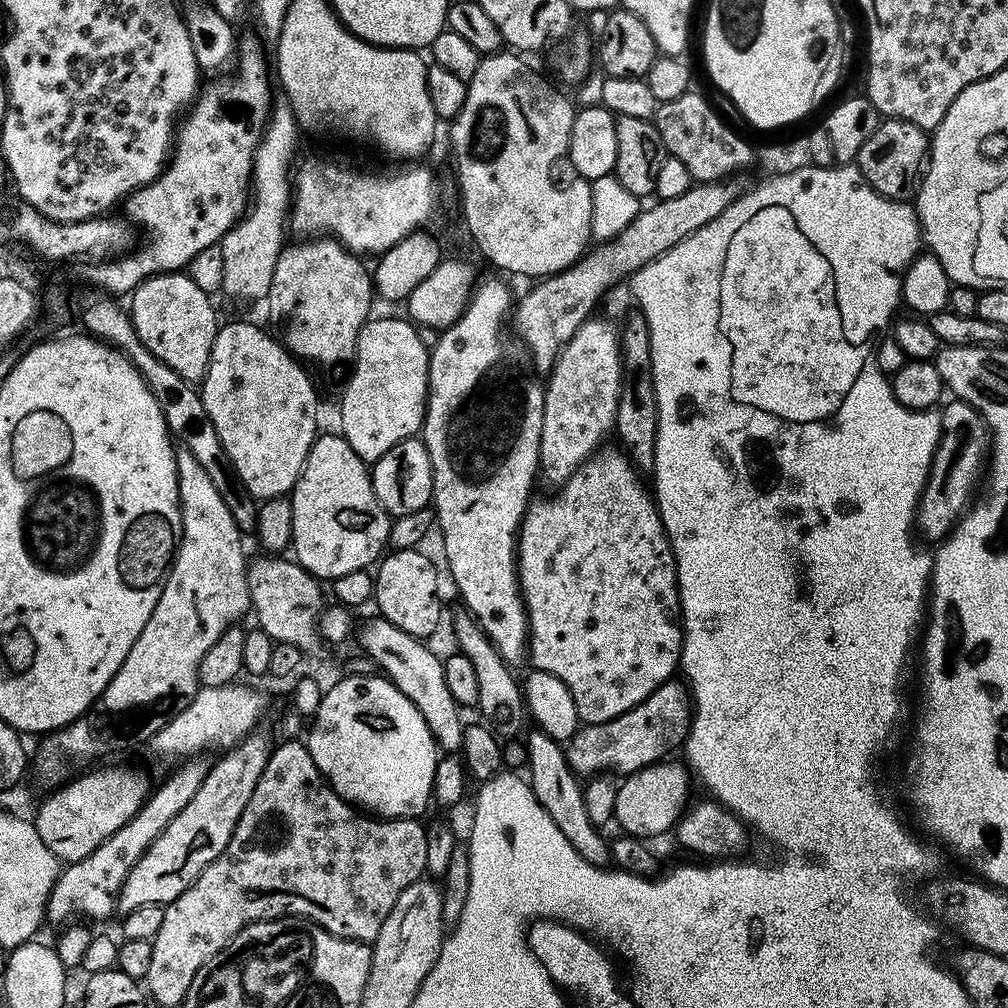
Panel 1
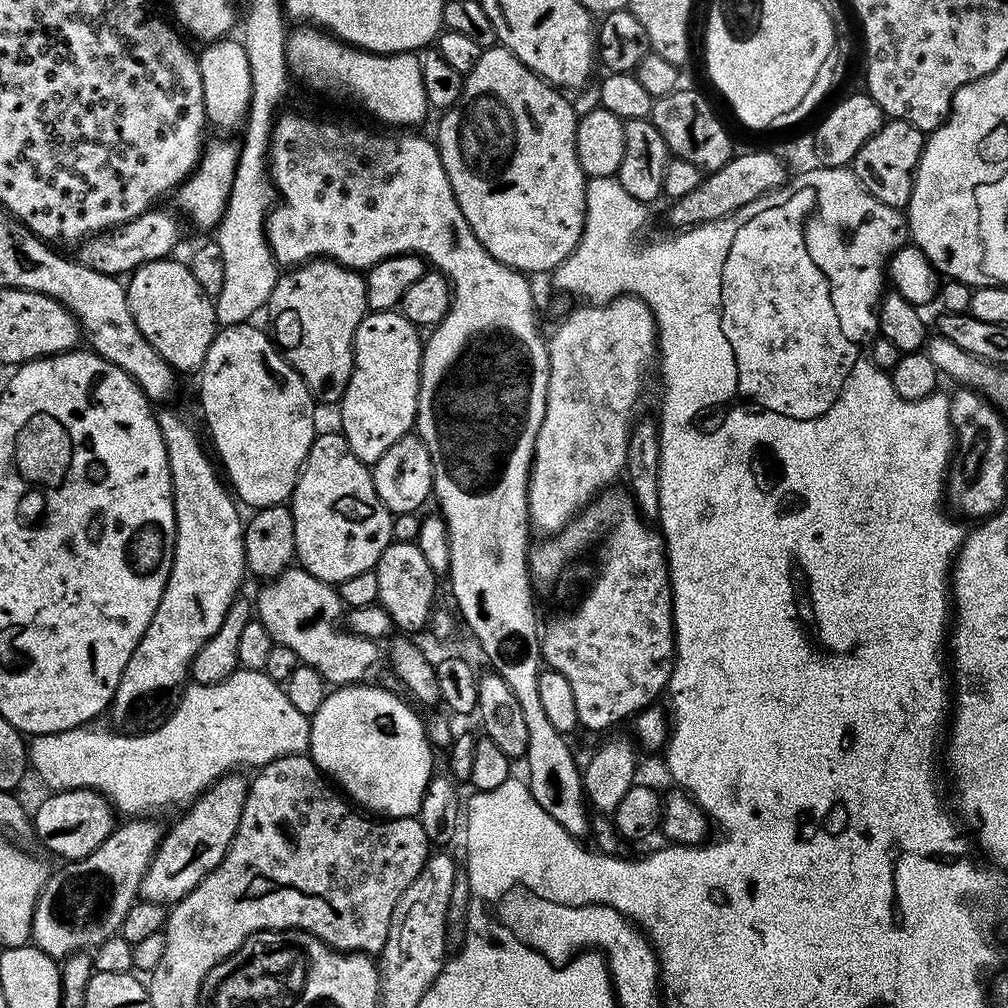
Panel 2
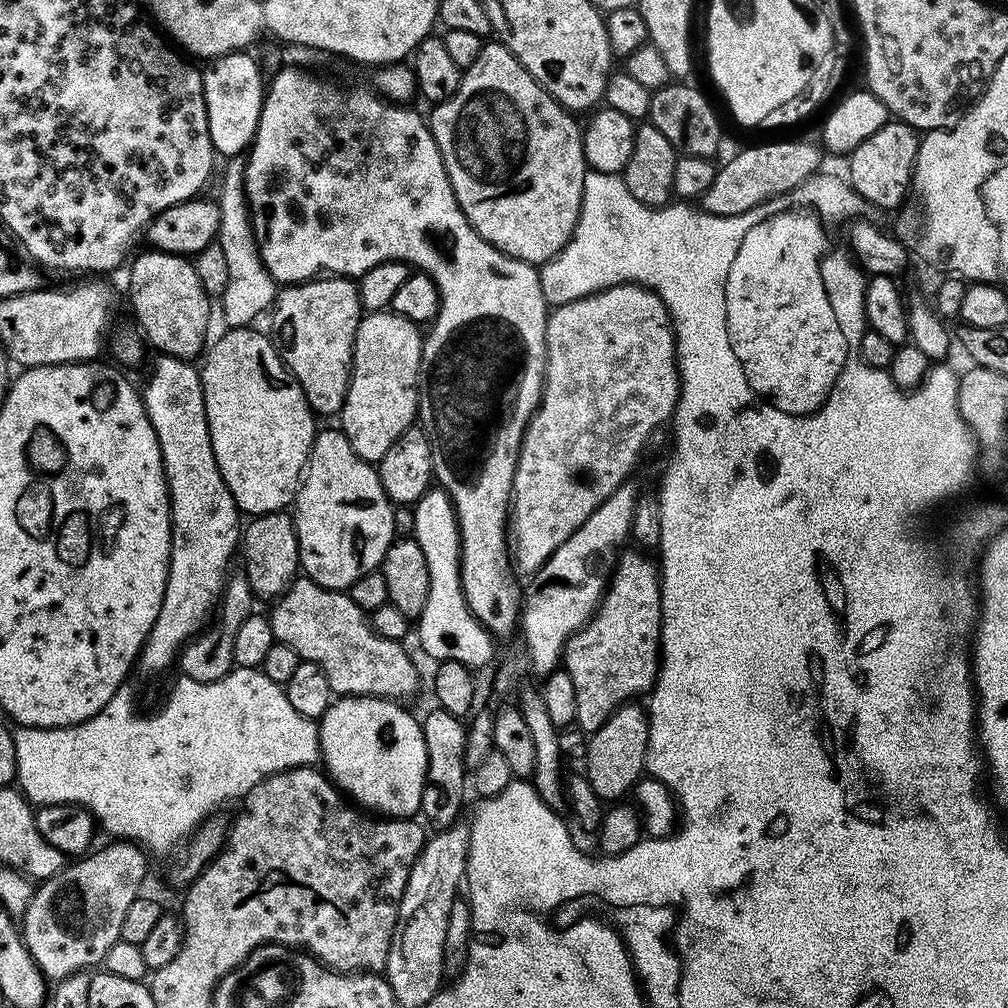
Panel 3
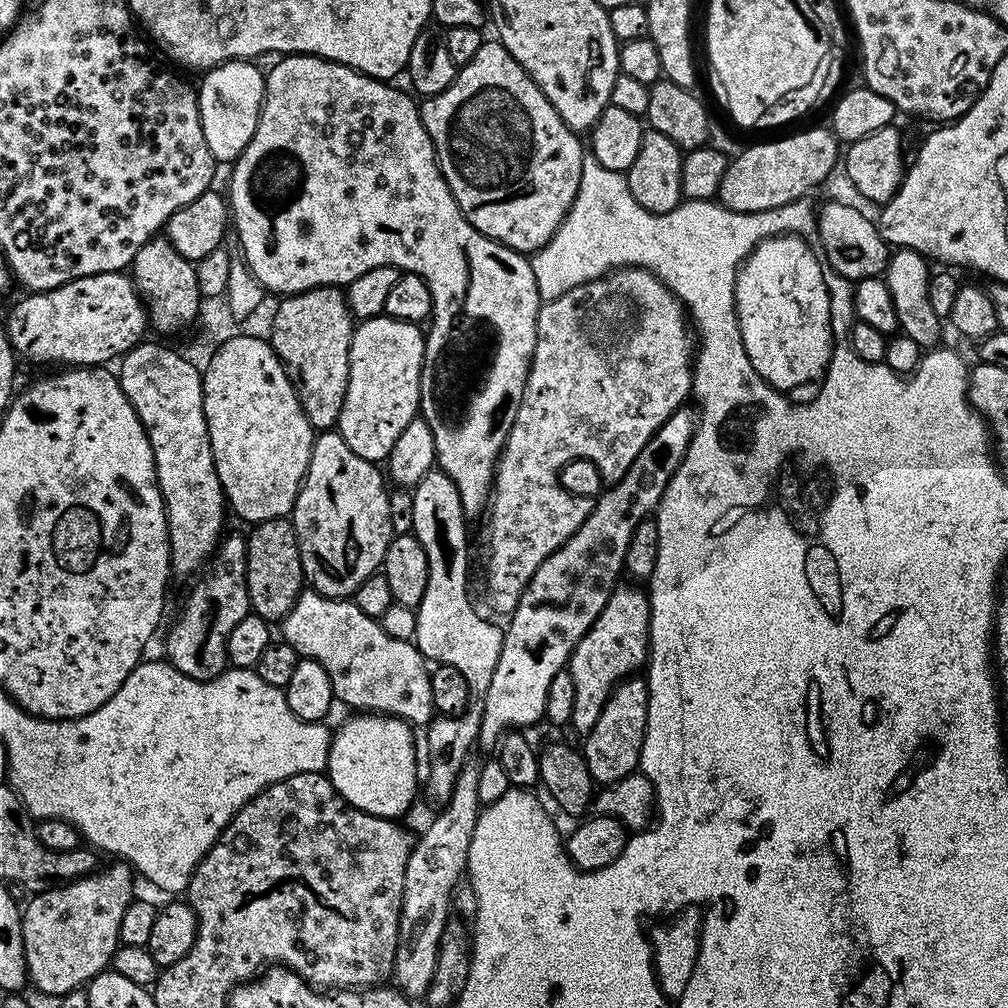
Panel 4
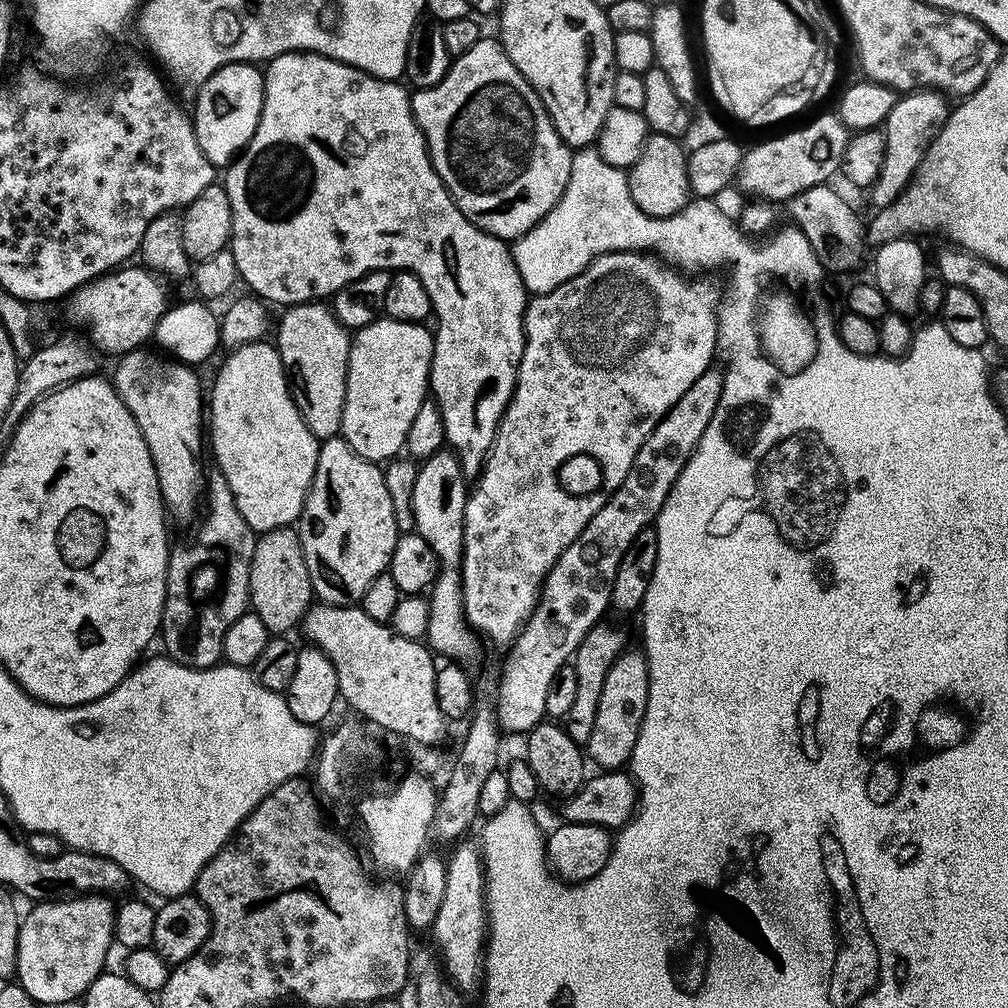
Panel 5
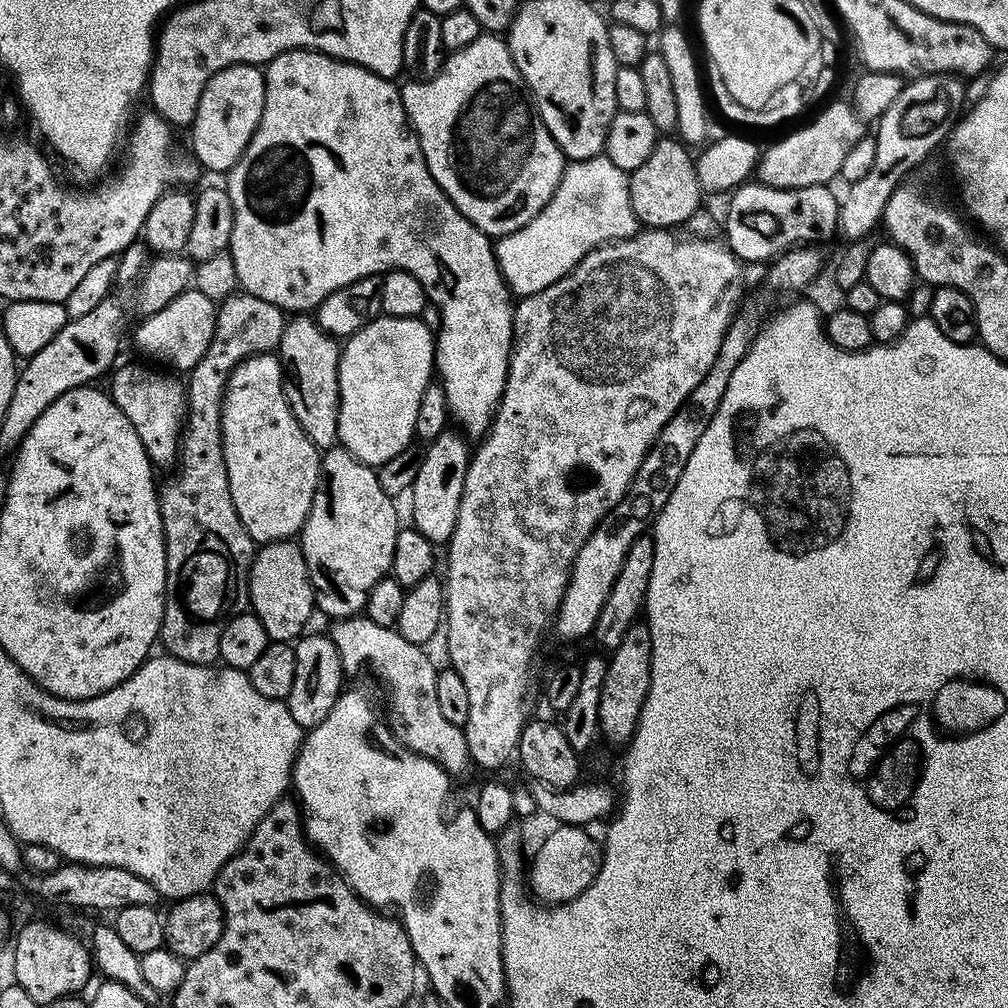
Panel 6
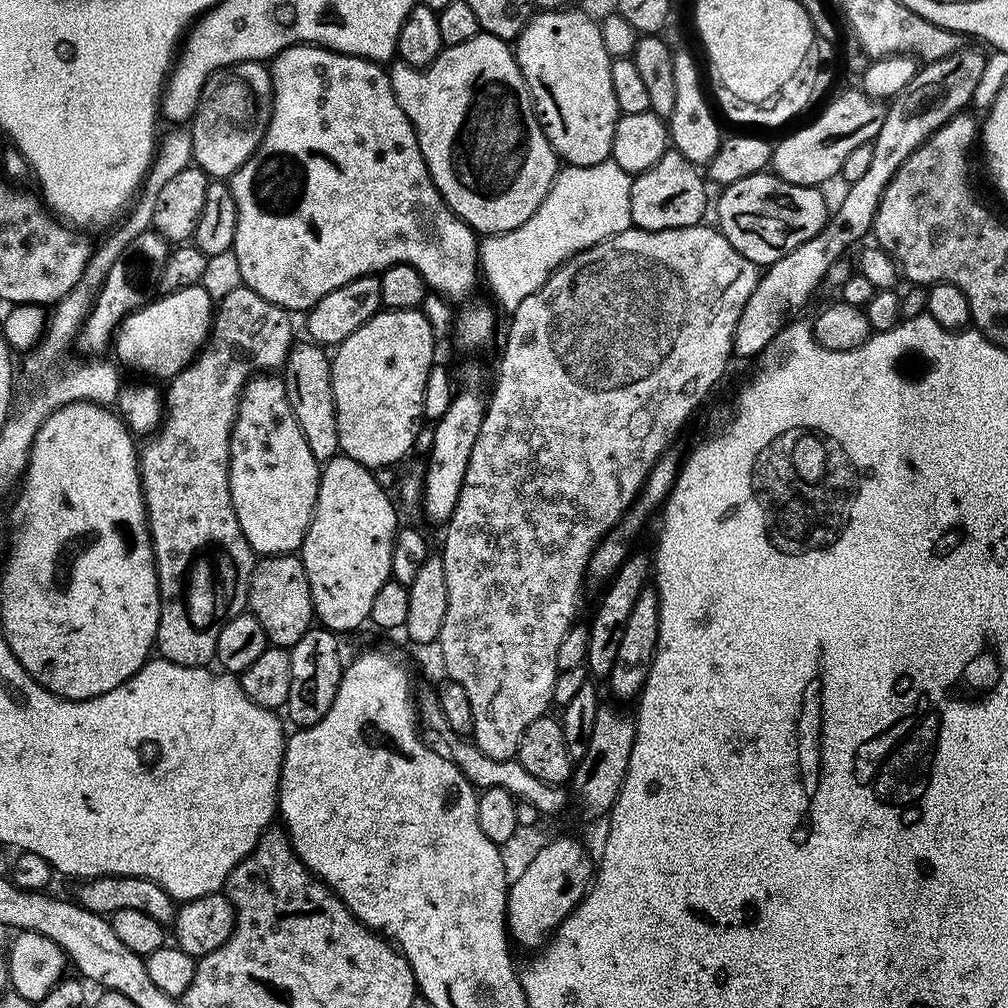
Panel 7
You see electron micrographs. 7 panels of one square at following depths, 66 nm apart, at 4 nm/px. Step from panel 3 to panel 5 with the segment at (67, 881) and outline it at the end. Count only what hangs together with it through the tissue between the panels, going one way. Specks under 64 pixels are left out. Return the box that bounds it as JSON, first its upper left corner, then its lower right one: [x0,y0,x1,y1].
[14,894,117,1006]

